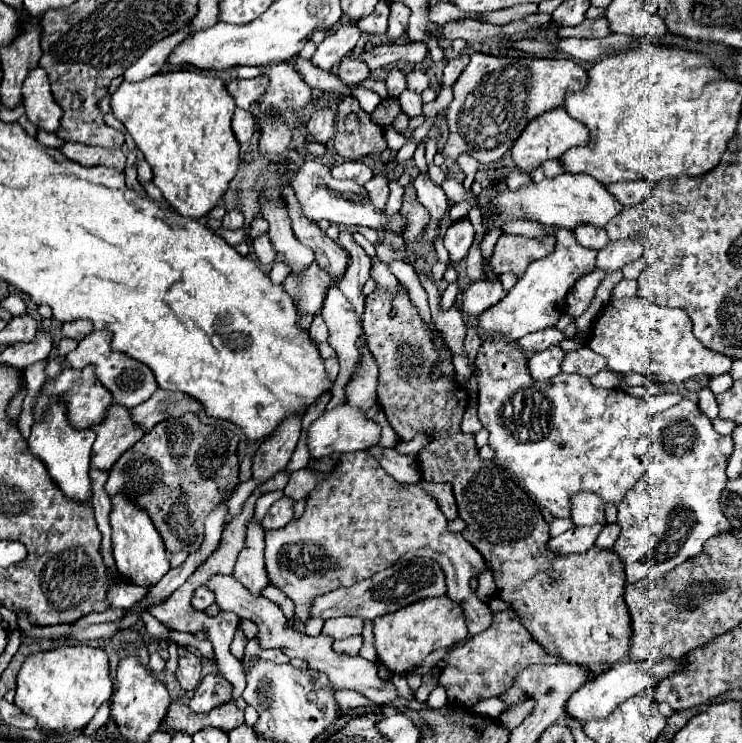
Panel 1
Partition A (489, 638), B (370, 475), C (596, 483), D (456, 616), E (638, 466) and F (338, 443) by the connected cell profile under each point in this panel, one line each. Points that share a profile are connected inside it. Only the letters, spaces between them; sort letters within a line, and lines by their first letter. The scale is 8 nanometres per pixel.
A
B
C E
D
F

